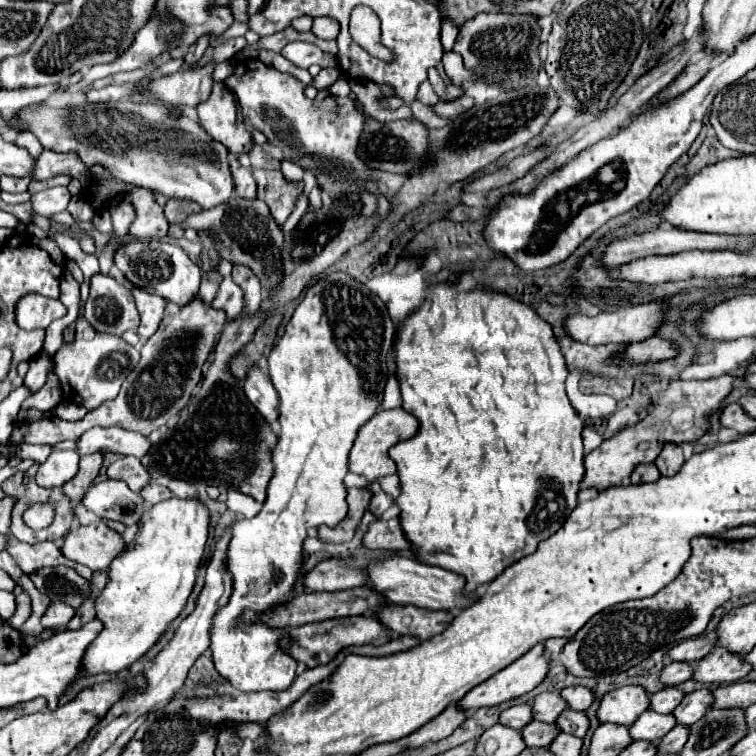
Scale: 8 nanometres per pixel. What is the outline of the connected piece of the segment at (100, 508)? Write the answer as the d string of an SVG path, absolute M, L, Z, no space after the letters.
M114 479L94 483L80 503L100 519L120 521L128 527L138 523L144 505L138 493L132 493L124 481Z

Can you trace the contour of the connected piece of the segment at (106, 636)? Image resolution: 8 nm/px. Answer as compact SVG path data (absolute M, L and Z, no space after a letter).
M178 499L152 505L138 523L134 541L110 565L110 581L98 595L94 609L104 621L104 629L84 653L84 669L80 675L120 673L138 661L164 633L164 629L180 615L196 581L206 539L208 509L202 501Z

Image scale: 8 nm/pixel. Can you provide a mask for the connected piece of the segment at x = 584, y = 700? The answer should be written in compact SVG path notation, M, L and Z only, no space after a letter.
M566 687L562 689L562 697L574 711L586 711L594 703L594 693L588 687Z

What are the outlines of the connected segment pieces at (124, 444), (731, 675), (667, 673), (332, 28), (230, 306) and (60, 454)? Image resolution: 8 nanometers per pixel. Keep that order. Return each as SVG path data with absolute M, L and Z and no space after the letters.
M92 427L78 439L76 453L92 455L92 453L118 453L118 455L134 455L142 459L148 453L148 439L138 433L122 431L122 429L102 429Z
M716 647L704 659L698 661L694 679L702 683L732 683L746 677L752 669L744 665L744 657L738 653L728 653L728 649Z
M674 661L674 663L670 663L670 665L664 667L664 671L660 675L660 681L666 687L668 685L670 687L672 685L680 685L680 683L692 679L692 665L696 665L696 663L678 663L678 661Z
M318 17L314 19L312 25L312 33L320 39L336 39L336 33L340 33L340 25L336 25L336 21L328 19L328 17Z
M222 261L220 263L220 273L224 275L224 281L220 283L218 287L218 293L216 297L212 299L212 307L214 309L224 309L228 319L234 319L240 311L242 311L242 305L244 305L244 291L240 285L236 285L230 277L230 267L232 263L228 265L228 261Z
M52 451L50 457L40 465L36 483L40 487L62 487L78 471L78 455L74 451Z

